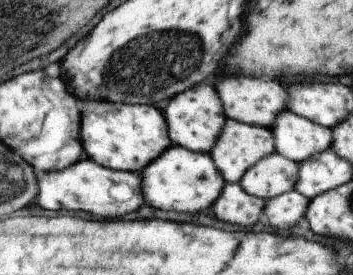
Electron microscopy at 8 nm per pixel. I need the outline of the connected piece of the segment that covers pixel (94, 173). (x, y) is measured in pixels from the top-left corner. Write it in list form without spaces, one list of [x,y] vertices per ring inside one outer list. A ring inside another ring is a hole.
[[[84,156],[74,165],[61,169],[60,171],[37,171],[38,178],[38,195],[37,204],[41,208],[47,210],[67,210],[67,212],[89,212],[95,218],[123,218],[129,212],[135,212],[137,208],[141,208],[145,204],[142,194],[142,174],[141,172],[125,172],[116,171],[110,168],[105,168],[91,160],[88,156]]]

